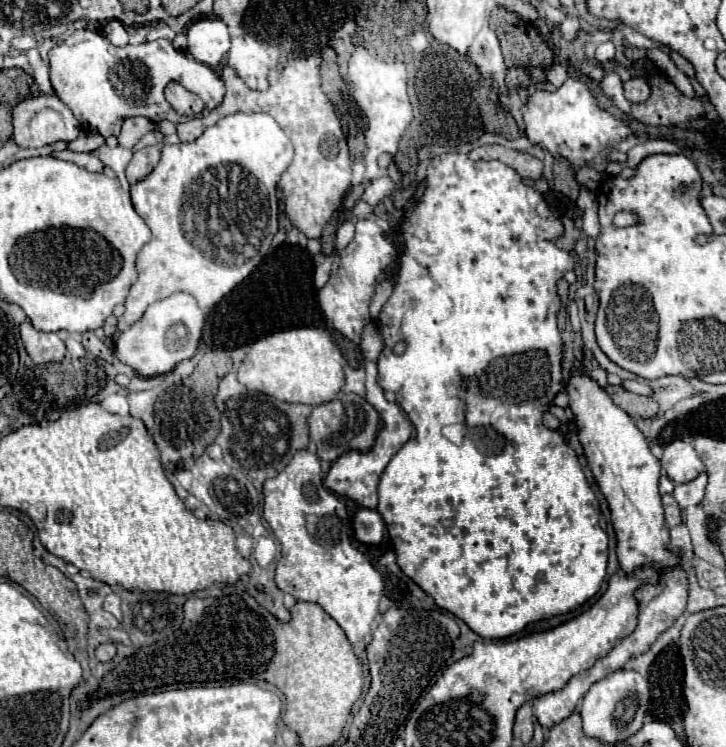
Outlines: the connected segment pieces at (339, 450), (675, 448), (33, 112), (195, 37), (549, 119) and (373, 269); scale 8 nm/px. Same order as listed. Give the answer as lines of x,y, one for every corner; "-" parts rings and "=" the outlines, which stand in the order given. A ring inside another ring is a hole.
344,394
342,398
330,400
326,404
320,404
310,414
310,436
316,444
316,454
320,460
334,462
338,456
342,456
348,450
362,450
366,452
376,438
380,426
380,416
376,408
358,394
=
690,440
670,442
664,448
662,466
664,466
668,478
674,480
676,484
690,482
690,480
694,480
698,474
702,474
706,470
=
34,96
20,102
14,108
14,140
22,148
42,148
46,144
54,144
58,140
72,142
80,134
80,124
74,118
72,110
58,96
=
220,18
194,20
188,30
188,52
202,64
218,66
222,56
230,50
228,26
=
568,78
556,92
534,92
524,108
526,108
524,110
526,136
536,146
546,148
552,154
566,156
574,164
574,170
578,170
584,162
592,160
600,150
620,142
630,134
628,124
616,120
606,110
598,108
584,80
576,80
576,78
-
580,148
590,148
590,150
580,152
=
360,220
356,224
356,236
354,240
336,254
332,264
332,274
328,284
318,292
318,304
326,316
326,322
330,328
338,330
346,338
360,344
360,334
370,320
370,298
374,292
374,284
382,276
382,270
390,266
392,256
396,258
396,246
392,244
392,238
384,234
384,230
374,220

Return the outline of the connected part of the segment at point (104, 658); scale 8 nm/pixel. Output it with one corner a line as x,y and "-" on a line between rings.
112,642
100,644
100,646
96,648
96,658
98,658
100,662
108,662
108,660
112,660
114,654
116,654
116,646
114,646

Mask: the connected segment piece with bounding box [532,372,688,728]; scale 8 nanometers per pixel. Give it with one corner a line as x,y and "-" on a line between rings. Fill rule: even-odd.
574,372
568,382
568,396
570,396
570,408
576,416
578,438
584,446
588,466
600,486
600,492
604,494
610,506
612,524
618,536
616,554
622,570
634,572
640,566
654,566
664,574
664,578
658,584
646,584
638,590
636,594
640,602
638,626
630,636
626,636
620,642
620,646
610,650
610,654
600,658
590,670
572,676
564,688
536,696
532,700
534,716
538,718
542,728
550,728
568,718
574,712
578,700
588,692
588,688
594,682
598,682
598,678
606,678
606,674
620,670
630,658
646,652
654,644
654,640
662,632
666,632
684,612
688,598
688,580
686,572
682,570
680,558
678,554
666,550
670,536
664,524
664,510
658,492
660,460
652,456
644,434
634,426
630,416
624,410
618,410
618,406
610,402
606,390
600,388
590,376
586,376
584,372

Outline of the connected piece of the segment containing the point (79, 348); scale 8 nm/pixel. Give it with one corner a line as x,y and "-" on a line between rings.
70,334
70,336
66,338
66,350
68,350
68,354
74,356
74,358
80,358
82,354
86,354
84,346
80,344
80,336
78,336
78,334

